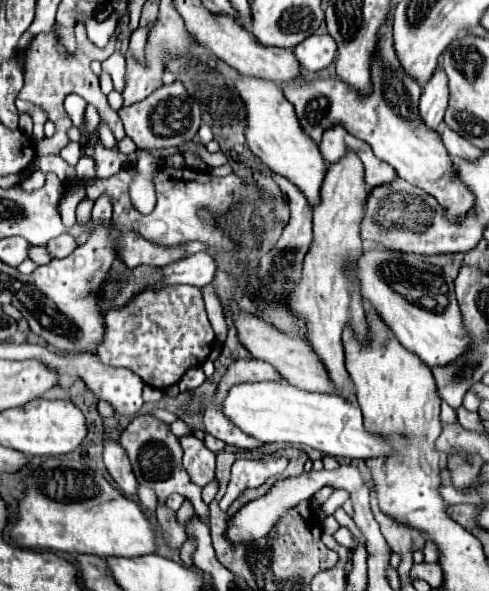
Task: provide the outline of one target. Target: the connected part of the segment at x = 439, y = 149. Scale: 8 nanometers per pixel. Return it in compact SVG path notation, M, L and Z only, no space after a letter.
M391 16L379 30L379 42L371 62L371 94L361 94L347 82L339 82L339 78L317 78L305 80L297 76L289 82L281 82L281 90L285 98L295 106L295 114L303 132L315 142L321 142L323 130L329 130L341 124L349 134L367 142L375 156L391 164L399 178L427 190L427 194L435 196L437 202L449 210L449 218L457 218L465 214L473 206L471 192L455 178L455 170L451 170L451 158L445 146L439 142L439 134L427 130L419 118L419 94L421 88L411 78L393 48L391 34Z

